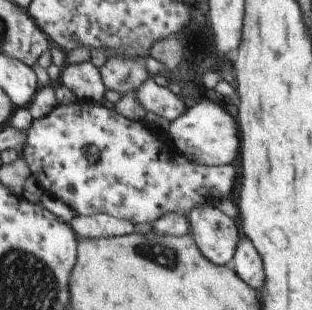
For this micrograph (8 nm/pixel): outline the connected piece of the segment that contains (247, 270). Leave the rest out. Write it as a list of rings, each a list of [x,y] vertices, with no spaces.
[[[244,237],[239,242],[236,254],[234,255],[234,269],[248,281],[248,285],[254,285],[254,289],[262,289],[266,283],[266,273],[264,273],[264,263],[262,257],[258,255],[254,243]]]

